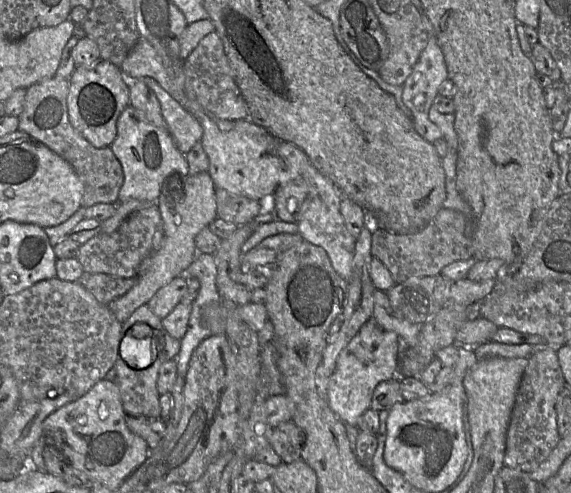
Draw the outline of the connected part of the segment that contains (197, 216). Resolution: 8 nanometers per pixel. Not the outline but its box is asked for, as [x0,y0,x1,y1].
[108,171,217,322]

